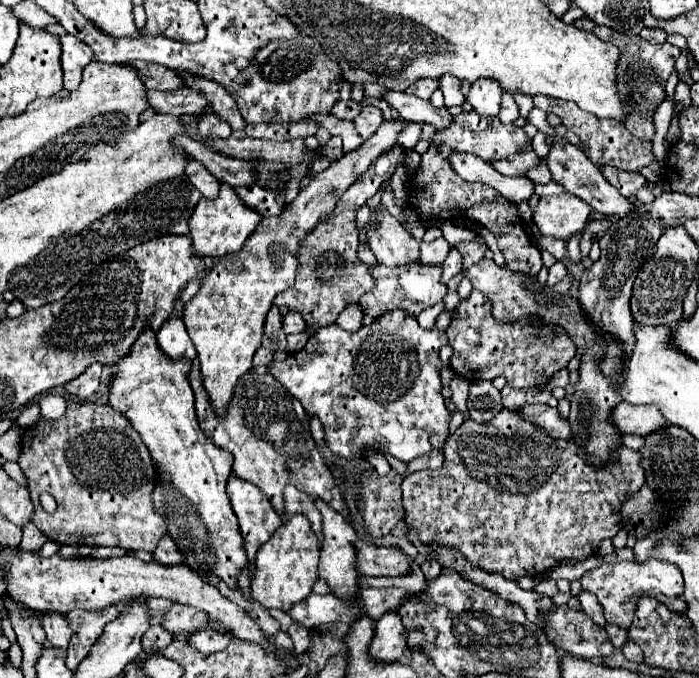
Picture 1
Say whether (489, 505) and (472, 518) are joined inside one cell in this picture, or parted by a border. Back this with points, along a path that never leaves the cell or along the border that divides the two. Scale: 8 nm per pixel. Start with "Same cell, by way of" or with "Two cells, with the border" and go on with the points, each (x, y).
Same cell, by way of (471, 515)

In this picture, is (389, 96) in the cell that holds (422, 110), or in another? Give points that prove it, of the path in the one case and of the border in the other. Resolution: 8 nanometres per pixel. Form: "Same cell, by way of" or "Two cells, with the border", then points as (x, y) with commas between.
Same cell, by way of (416, 105)

